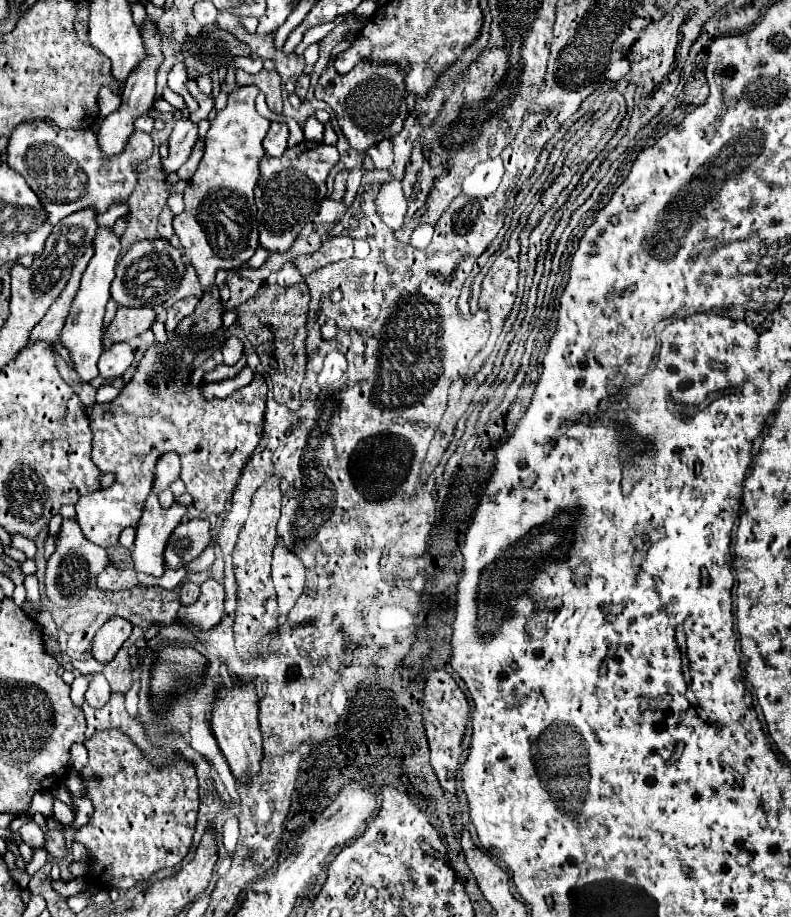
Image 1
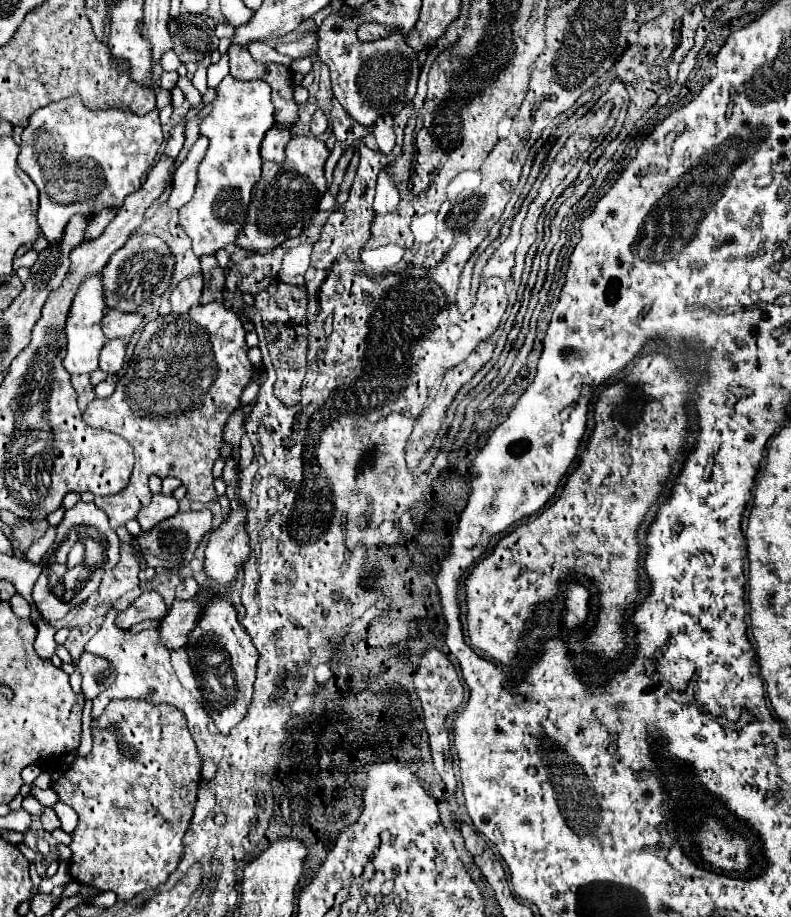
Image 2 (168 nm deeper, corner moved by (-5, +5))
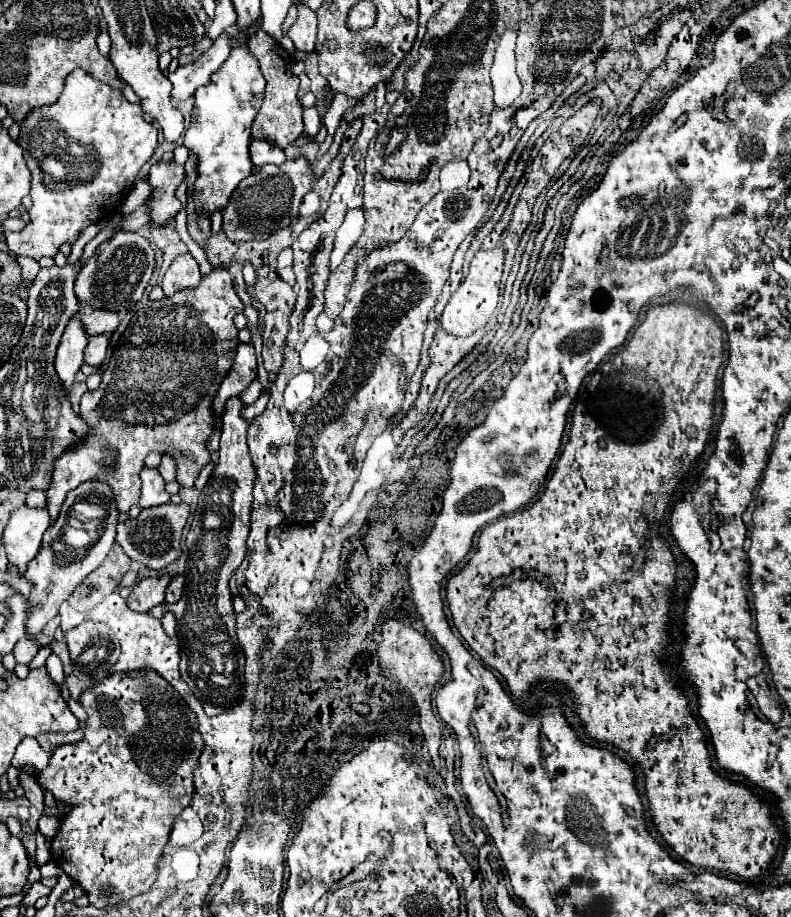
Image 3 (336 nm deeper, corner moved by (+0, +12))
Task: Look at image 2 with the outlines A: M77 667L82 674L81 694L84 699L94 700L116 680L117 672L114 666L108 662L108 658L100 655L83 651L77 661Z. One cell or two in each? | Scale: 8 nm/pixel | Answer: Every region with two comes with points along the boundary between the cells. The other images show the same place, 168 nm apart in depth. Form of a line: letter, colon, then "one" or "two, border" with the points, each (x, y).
A: one

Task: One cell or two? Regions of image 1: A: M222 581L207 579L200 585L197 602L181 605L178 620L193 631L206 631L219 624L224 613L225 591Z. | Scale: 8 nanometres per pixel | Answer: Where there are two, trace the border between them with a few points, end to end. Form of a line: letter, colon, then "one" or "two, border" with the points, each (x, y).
A: one

